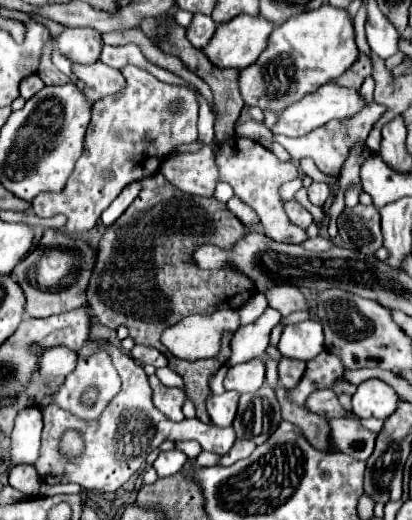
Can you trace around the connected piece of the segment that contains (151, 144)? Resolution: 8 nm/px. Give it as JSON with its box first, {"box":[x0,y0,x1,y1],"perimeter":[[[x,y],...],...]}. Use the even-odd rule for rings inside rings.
{"box":[32,65,198,235],"perimeter":[[[136,65],[122,67],[122,75],[126,79],[126,89],[92,105],[92,121],[84,137],[84,149],[66,187],[58,193],[40,193],[32,201],[32,209],[38,217],[64,213],[68,217],[64,231],[70,235],[90,231],[100,219],[102,211],[118,197],[126,185],[156,173],[162,159],[176,145],[194,143],[198,137],[196,91],[162,83],[146,69]],[[176,99],[180,99],[184,105],[182,115],[170,115],[170,101]]]}

